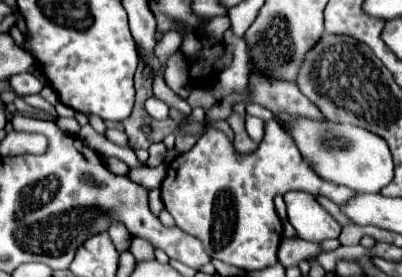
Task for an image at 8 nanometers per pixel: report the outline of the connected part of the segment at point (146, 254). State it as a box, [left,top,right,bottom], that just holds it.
[129,237,155,261]

